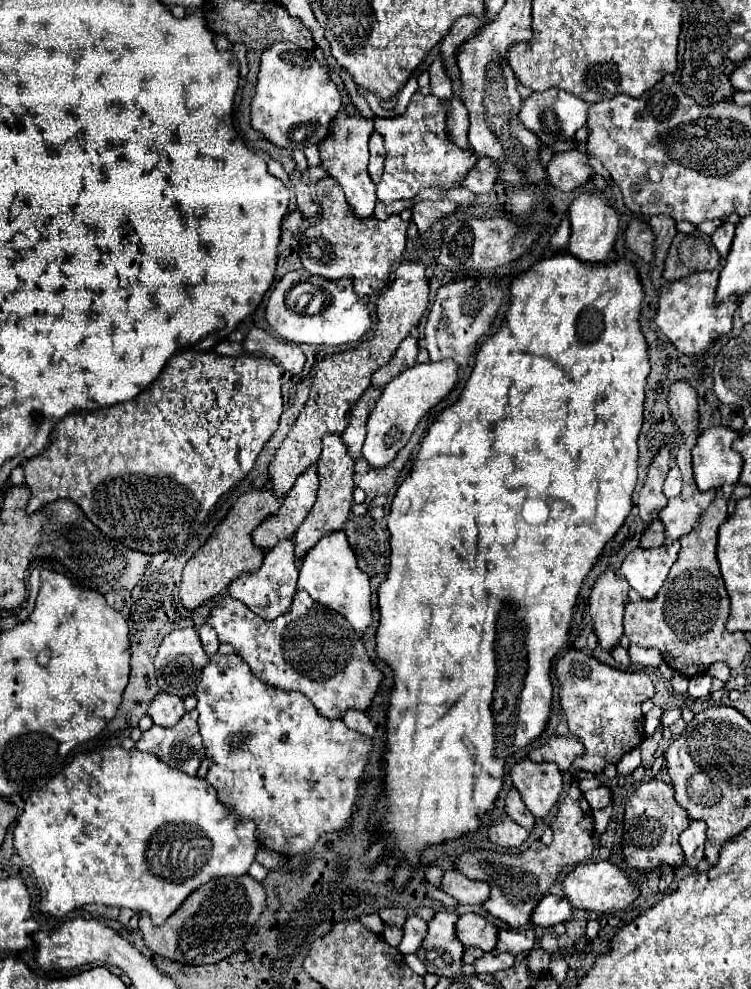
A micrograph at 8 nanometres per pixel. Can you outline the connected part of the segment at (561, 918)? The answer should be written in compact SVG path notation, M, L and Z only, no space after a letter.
M543 896L531 914L531 924L541 926L541 928L549 928L549 926L569 920L571 912L573 912L573 908L569 906L569 902L565 898Z

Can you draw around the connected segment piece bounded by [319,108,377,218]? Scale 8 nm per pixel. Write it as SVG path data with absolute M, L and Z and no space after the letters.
M341 108L337 118L331 124L331 136L327 136L321 142L321 166L331 174L331 178L335 178L341 188L345 190L345 198L347 202L353 206L353 212L359 218L367 218L373 214L375 208L375 184L371 182L369 174L367 174L367 160L369 160L369 150L367 150L367 140L373 132L373 122L365 120L361 114L353 114L347 116L345 110Z

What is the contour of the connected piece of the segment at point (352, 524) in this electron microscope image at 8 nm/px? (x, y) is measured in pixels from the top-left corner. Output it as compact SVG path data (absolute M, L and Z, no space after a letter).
M349 516L345 522L347 540L357 556L361 572L369 574L373 604L377 602L377 588L389 572L389 544L383 528L369 516Z

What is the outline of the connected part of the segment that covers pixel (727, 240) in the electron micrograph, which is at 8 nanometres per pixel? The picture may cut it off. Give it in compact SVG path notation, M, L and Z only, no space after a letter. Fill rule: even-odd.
M723 224L721 228L717 228L711 236L711 242L713 246L717 248L717 252L727 258L727 252L729 252L729 246L731 246L731 240L733 240L733 232L735 232L735 226L733 224Z

